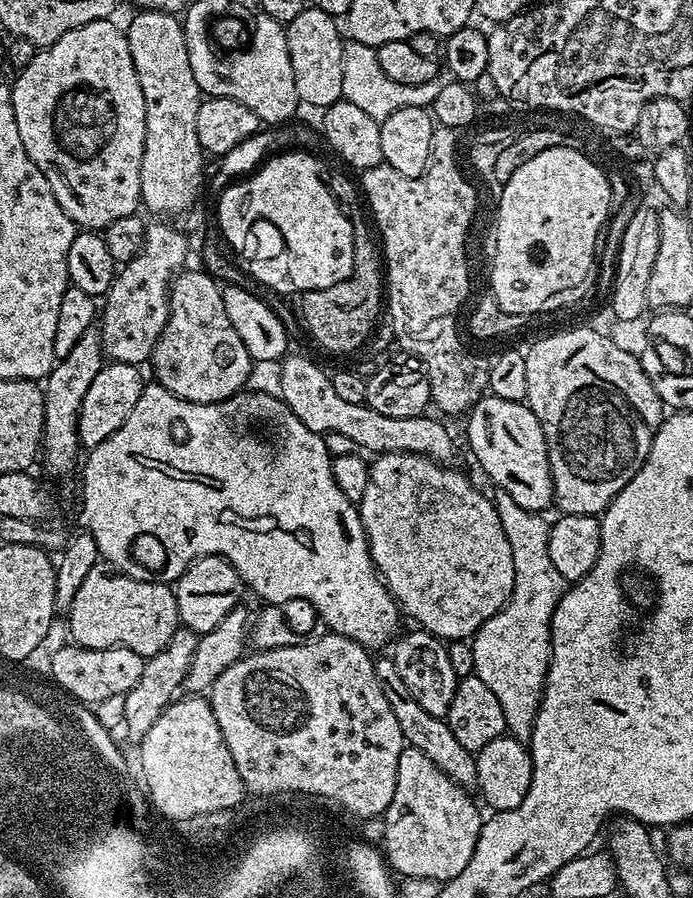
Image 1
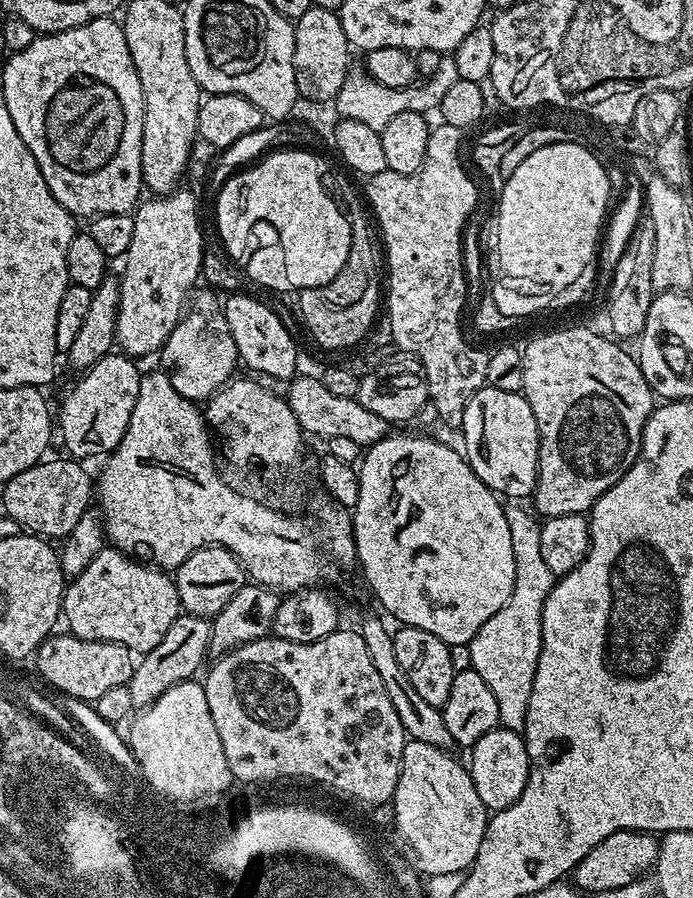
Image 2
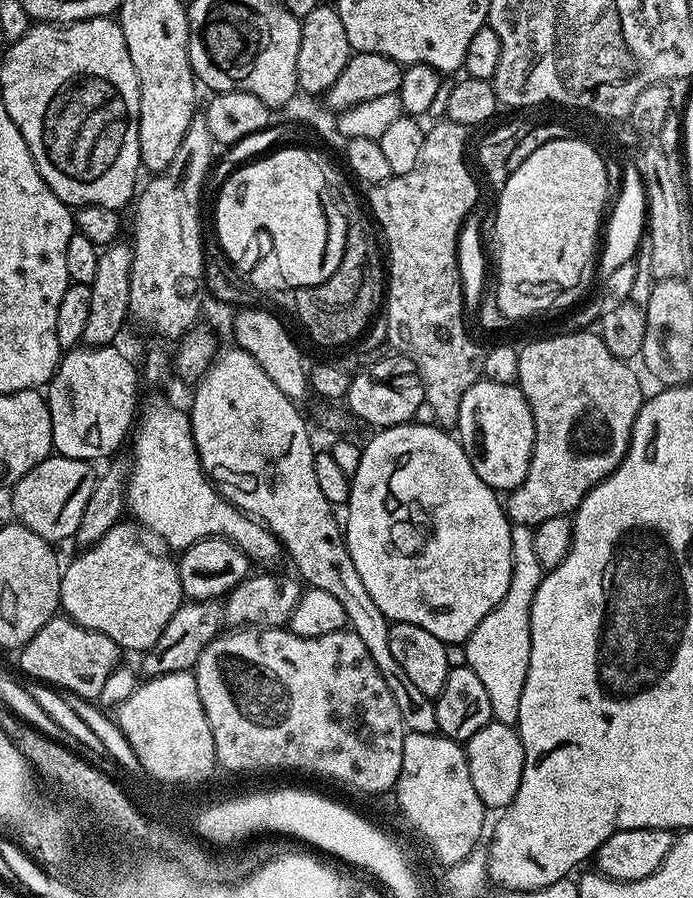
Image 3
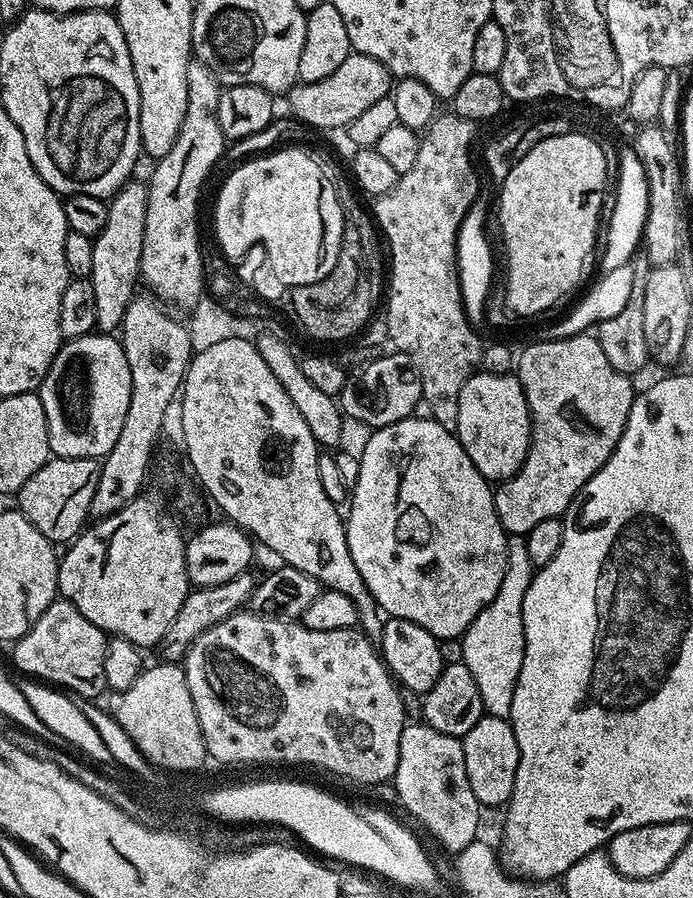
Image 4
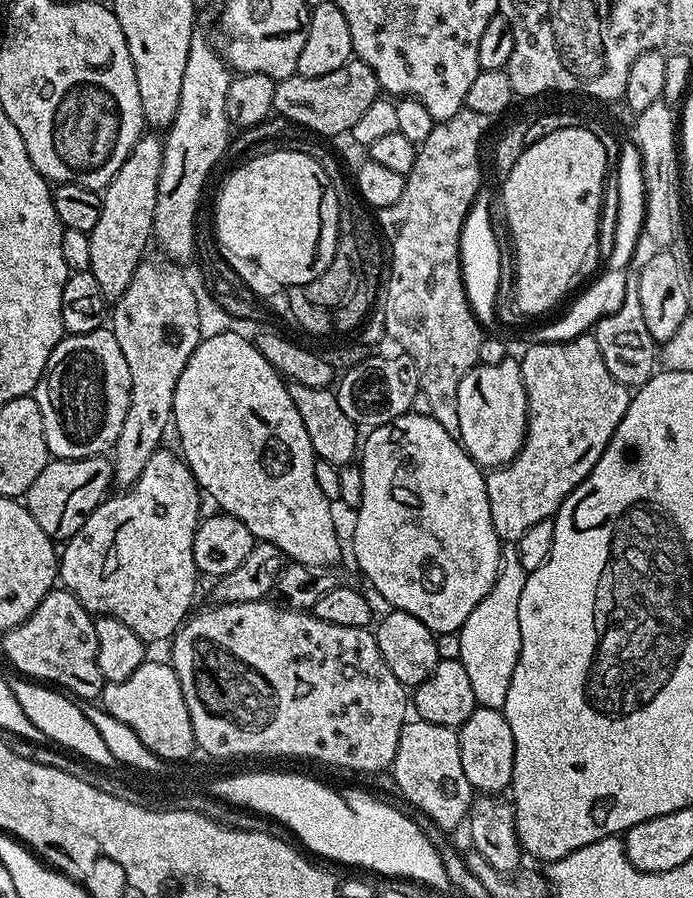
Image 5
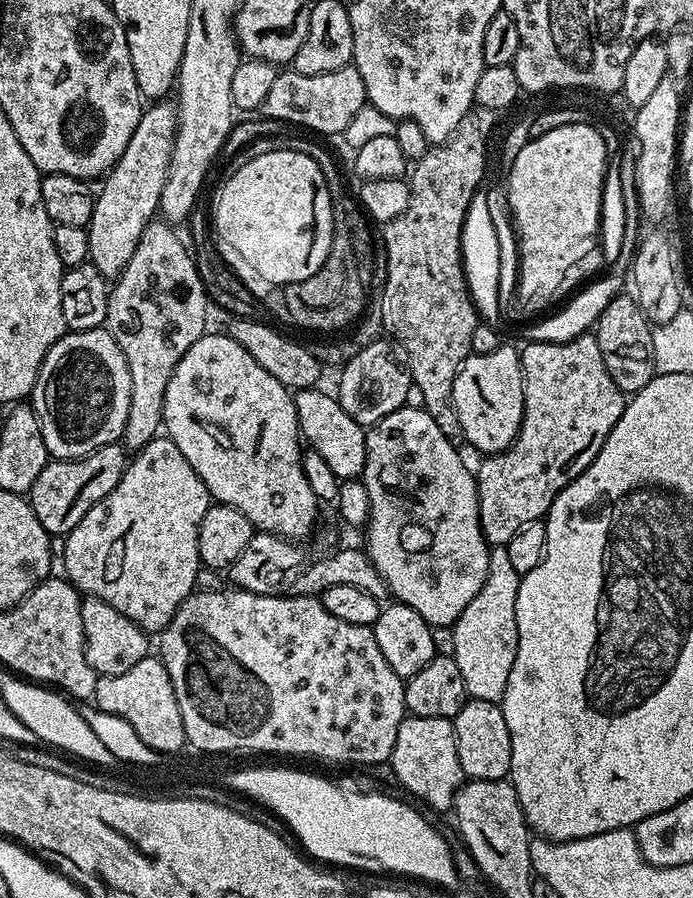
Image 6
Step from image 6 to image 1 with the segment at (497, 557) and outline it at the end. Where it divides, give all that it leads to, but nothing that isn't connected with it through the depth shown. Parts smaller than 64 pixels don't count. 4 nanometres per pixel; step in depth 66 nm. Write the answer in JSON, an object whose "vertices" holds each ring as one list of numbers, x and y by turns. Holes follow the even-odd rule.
{"vertices":[[497,491,495,495,498,522,502,522,514,558,514,590,504,608,471,637,472,667,474,674,490,686,494,698,498,698,507,731,515,740,528,742,544,693,548,659,552,657,552,615,564,597,566,582,550,560,549,521,544,521,539,512,522,510,510,494]]}

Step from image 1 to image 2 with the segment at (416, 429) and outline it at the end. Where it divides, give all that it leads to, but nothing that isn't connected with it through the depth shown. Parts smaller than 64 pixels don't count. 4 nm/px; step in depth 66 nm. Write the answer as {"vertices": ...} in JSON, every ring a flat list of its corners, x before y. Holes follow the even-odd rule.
{"vertices":[[297,375,287,388,286,399,290,410,298,420,300,428,309,437,316,436,321,440,327,440,330,437,349,438,357,442,361,448,367,448,391,433,392,426,388,420,371,413,366,406,358,403,355,397,343,398,331,393,319,375]]}

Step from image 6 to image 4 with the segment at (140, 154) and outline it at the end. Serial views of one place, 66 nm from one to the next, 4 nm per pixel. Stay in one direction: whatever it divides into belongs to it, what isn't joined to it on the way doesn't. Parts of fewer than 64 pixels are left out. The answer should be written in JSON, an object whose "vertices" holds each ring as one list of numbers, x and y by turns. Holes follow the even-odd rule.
{"vertices":[[133,178,123,184,116,195,107,201,108,213,106,226,94,237,94,270,91,282,94,286,96,307,96,328,101,333,112,334,124,322,126,306,130,306,133,296,137,295,136,284,141,283,140,263,142,262,142,238,146,234,147,183]]}

